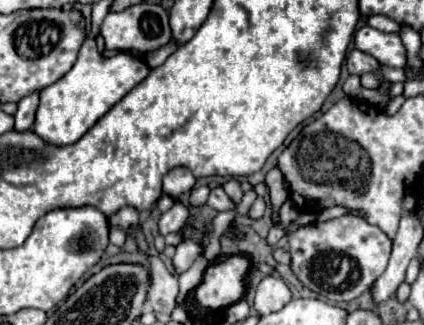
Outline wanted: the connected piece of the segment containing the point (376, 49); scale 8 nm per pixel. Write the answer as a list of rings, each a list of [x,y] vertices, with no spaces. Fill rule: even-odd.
[[[363,26],[355,32],[353,42],[357,50],[371,54],[383,66],[391,66],[391,68],[405,66],[405,48],[401,44],[399,34],[383,34],[383,32],[377,32],[375,28]]]

